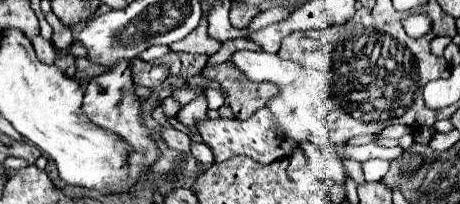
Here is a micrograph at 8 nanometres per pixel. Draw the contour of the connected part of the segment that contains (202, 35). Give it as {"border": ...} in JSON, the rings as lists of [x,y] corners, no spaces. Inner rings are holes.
{"border":[[[202,17],[197,30],[193,30],[189,36],[169,46],[171,52],[191,52],[191,54],[207,54],[207,56],[215,54],[221,48],[221,42],[209,38],[207,26],[207,17]]]}

